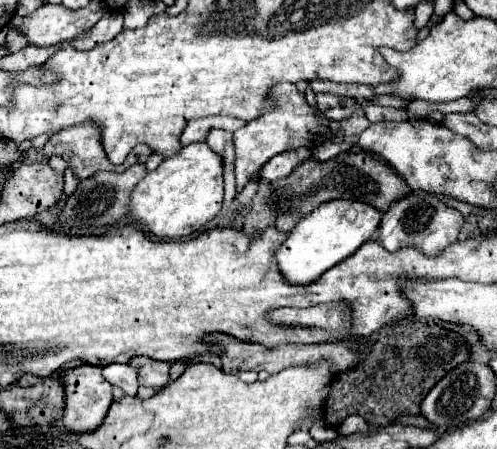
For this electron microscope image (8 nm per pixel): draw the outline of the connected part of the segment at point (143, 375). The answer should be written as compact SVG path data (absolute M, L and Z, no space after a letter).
M132 358L130 362L138 370L138 382L146 388L162 390L170 384L170 364L168 362L156 362L150 358Z

